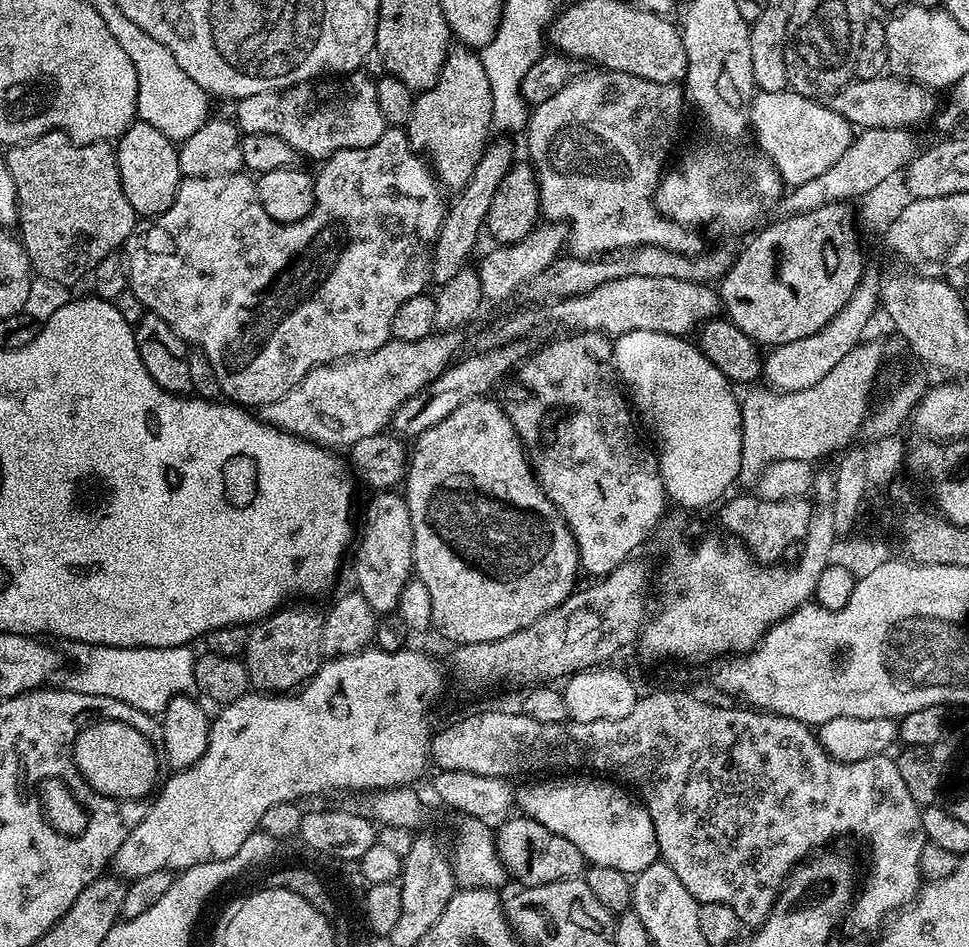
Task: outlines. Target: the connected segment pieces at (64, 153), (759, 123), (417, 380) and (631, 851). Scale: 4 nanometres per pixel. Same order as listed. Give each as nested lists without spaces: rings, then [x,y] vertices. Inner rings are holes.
[[[47,132],[24,144],[7,149],[6,159],[10,178],[14,178],[18,239],[24,245],[33,273],[52,283],[74,286],[87,277],[102,258],[123,249],[131,232],[138,227],[134,206],[126,202],[118,174],[116,149],[111,143],[99,140],[93,144],[75,144],[67,132]]]
[[[791,90],[783,92],[757,91],[748,110],[751,131],[756,132],[755,147],[771,160],[785,185],[795,186],[818,178],[830,170],[842,154],[852,145],[854,126],[834,114],[831,106],[822,105],[811,96],[803,96]]]
[[[440,330],[418,342],[391,339],[378,350],[362,356],[349,356],[334,364],[323,364],[306,374],[294,390],[290,390],[278,402],[259,405],[258,415],[265,424],[291,432],[301,440],[310,440],[329,450],[348,450],[359,439],[383,433],[392,423],[392,416],[402,404],[418,394],[430,382],[434,382],[457,359],[461,333],[456,330]]]
[[[540,778],[537,784],[528,784],[517,791],[514,796],[519,811],[525,816],[534,818],[534,822],[542,822],[546,830],[554,830],[554,834],[562,834],[578,850],[582,850],[585,861],[589,865],[610,866],[619,872],[635,874],[646,870],[646,866],[657,863],[660,855],[658,838],[654,834],[654,822],[650,822],[650,814],[643,803],[627,787],[608,778],[588,778],[592,780],[556,780],[560,778]]]

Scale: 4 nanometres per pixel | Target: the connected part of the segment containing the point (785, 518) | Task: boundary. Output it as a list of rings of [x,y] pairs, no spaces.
[[[758,494],[751,495],[725,499],[724,509],[720,512],[720,524],[728,531],[725,533],[742,542],[759,563],[775,564],[791,544],[799,545],[807,537],[814,511],[813,501],[808,498],[767,500]]]

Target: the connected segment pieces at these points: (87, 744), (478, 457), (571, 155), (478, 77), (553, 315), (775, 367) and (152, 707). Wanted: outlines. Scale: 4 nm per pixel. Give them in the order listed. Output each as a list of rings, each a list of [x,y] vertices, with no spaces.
[[[109,720],[95,721],[81,729],[73,737],[70,758],[93,793],[103,799],[127,801],[149,797],[157,789],[158,772],[162,769],[157,747],[146,739],[143,732],[125,723]]]
[[[477,398],[477,399],[475,399],[475,400],[470,400],[470,401],[468,401],[468,402],[462,402],[462,406],[458,406],[458,410],[454,410],[454,414],[446,414],[446,418],[442,418],[442,422],[438,422],[438,426],[430,426],[430,430],[426,430],[426,431],[425,431],[425,432],[424,432],[424,433],[422,433],[422,434],[421,434],[421,435],[420,435],[420,436],[418,436],[418,437],[415,437],[415,440],[414,440],[414,443],[413,443],[413,444],[416,444],[416,445],[414,445],[414,446],[412,446],[412,445],[411,445],[411,448],[410,448],[410,459],[409,459],[409,460],[408,460],[408,471],[407,471],[407,479],[406,479],[406,480],[404,480],[404,482],[403,482],[403,484],[402,484],[402,495],[403,495],[403,498],[404,498],[404,500],[405,500],[405,501],[406,501],[406,503],[407,503],[407,504],[408,504],[408,509],[409,509],[409,510],[410,510],[410,522],[411,522],[411,523],[412,523],[412,525],[413,525],[413,526],[414,526],[414,550],[413,550],[413,551],[412,551],[412,553],[413,553],[413,554],[414,554],[414,576],[415,576],[415,579],[418,579],[418,580],[421,580],[421,581],[422,581],[422,582],[426,582],[426,590],[430,590],[430,602],[431,602],[431,604],[430,604],[430,610],[431,610],[431,611],[432,611],[432,628],[433,628],[433,629],[435,629],[435,631],[437,631],[437,630],[438,630],[438,631],[440,631],[440,632],[441,632],[441,634],[442,634],[442,635],[444,635],[444,636],[445,636],[445,638],[446,638],[446,639],[448,639],[448,640],[449,640],[449,642],[450,642],[450,643],[449,643],[449,645],[452,645],[452,646],[459,646],[459,645],[461,645],[461,644],[477,644],[477,643],[478,643],[478,642],[494,642],[494,641],[495,641],[495,640],[497,640],[497,639],[498,639],[498,638],[510,638],[510,634],[518,634],[518,630],[522,630],[522,629],[523,629],[523,628],[525,628],[525,627],[526,627],[526,626],[530,626],[530,622],[538,622],[538,618],[542,618],[542,614],[546,614],[546,613],[547,613],[547,612],[553,612],[553,611],[554,611],[554,609],[555,609],[555,608],[557,608],[557,606],[558,606],[558,605],[559,605],[559,604],[561,604],[561,602],[563,602],[563,601],[564,601],[564,600],[565,600],[565,598],[566,598],[566,597],[567,597],[567,596],[570,596],[570,595],[572,595],[572,593],[573,593],[573,592],[575,592],[575,591],[577,591],[577,588],[578,588],[578,584],[576,584],[576,575],[578,575],[578,574],[579,574],[579,575],[581,575],[581,572],[582,572],[582,569],[581,569],[581,566],[580,566],[580,555],[579,555],[579,554],[578,554],[578,546],[577,546],[577,545],[576,545],[576,539],[575,539],[575,538],[574,538],[574,534],[573,534],[573,533],[572,533],[572,532],[571,532],[571,530],[570,530],[570,529],[569,529],[569,528],[568,528],[568,523],[567,523],[567,522],[565,522],[565,521],[564,521],[564,516],[563,516],[563,514],[562,514],[562,513],[561,513],[561,512],[560,512],[560,511],[559,511],[559,510],[558,510],[558,509],[556,509],[556,507],[555,507],[555,506],[554,506],[554,502],[553,502],[553,501],[552,501],[552,499],[551,499],[551,498],[549,498],[549,496],[548,496],[548,493],[547,493],[547,492],[545,492],[545,491],[544,491],[544,489],[543,489],[543,488],[541,488],[541,487],[540,487],[540,483],[538,483],[538,481],[537,481],[537,480],[536,480],[536,475],[535,475],[535,474],[533,474],[533,473],[532,473],[532,466],[531,466],[531,464],[529,464],[529,462],[528,462],[528,453],[527,453],[527,452],[525,452],[525,450],[524,450],[524,443],[522,443],[522,441],[520,441],[520,439],[519,439],[519,438],[518,438],[518,434],[517,434],[517,433],[516,433],[516,431],[515,431],[515,430],[514,430],[514,426],[513,426],[513,425],[512,425],[512,423],[511,423],[511,422],[510,422],[510,418],[509,418],[509,417],[508,417],[508,416],[507,416],[507,415],[506,415],[506,413],[505,413],[505,412],[504,412],[504,406],[503,406],[503,403],[500,403],[500,402],[497,402],[497,401],[496,401],[496,404],[495,404],[495,402],[494,402],[494,401],[492,401],[492,398]]]
[[[592,70],[580,76],[574,82],[562,86],[554,98],[547,102],[535,105],[528,117],[526,137],[528,136],[528,156],[533,168],[536,169],[536,181],[540,187],[540,211],[549,221],[563,222],[566,225],[566,248],[571,255],[581,258],[599,258],[605,254],[631,250],[645,244],[653,244],[671,252],[692,254],[697,251],[695,231],[689,230],[685,225],[676,224],[667,220],[656,208],[656,188],[660,178],[666,171],[664,163],[668,160],[668,151],[676,140],[676,131],[680,128],[680,115],[686,109],[686,97],[676,84],[659,84],[638,78],[634,74],[625,72],[610,72],[607,70]]]
[[[456,46],[449,51],[434,86],[416,96],[414,114],[410,114],[406,131],[410,146],[415,152],[426,157],[432,171],[436,173],[441,189],[448,191],[449,188],[449,193],[455,194],[466,186],[466,182],[470,182],[474,174],[474,166],[478,166],[484,149],[490,143],[488,132],[493,131],[490,81],[486,78],[486,70],[482,70],[479,55],[473,49]]]
[[[653,276],[607,280],[602,286],[581,296],[557,299],[552,306],[548,316],[554,323],[561,324],[564,330],[573,333],[602,332],[609,338],[621,336],[630,330],[658,330],[662,334],[687,337],[707,320],[717,319],[722,312],[720,293],[715,287],[698,280]]]
[[[871,274],[861,276],[854,294],[850,294],[850,302],[846,302],[846,306],[842,306],[831,322],[818,330],[818,334],[798,338],[798,342],[775,345],[769,351],[772,353],[764,356],[763,383],[778,392],[793,392],[812,388],[822,382],[822,378],[826,378],[826,374],[830,374],[830,370],[834,370],[834,366],[838,366],[838,362],[842,362],[842,358],[846,358],[846,354],[850,354],[850,350],[865,339],[864,331],[872,315],[881,307],[880,286],[881,281],[875,280]]]
[[[101,644],[71,645],[76,669],[68,676],[66,687],[70,692],[94,694],[106,698],[118,698],[126,706],[134,706],[143,712],[163,713],[173,698],[196,692],[194,666],[197,653],[188,646],[169,648],[115,648]]]

